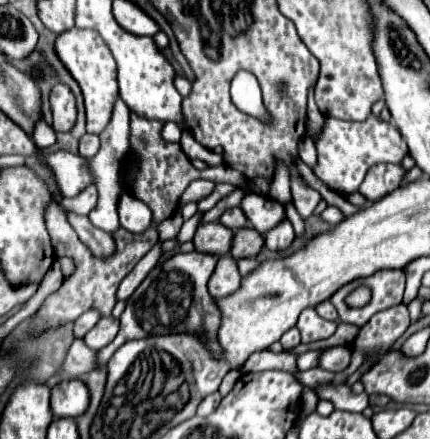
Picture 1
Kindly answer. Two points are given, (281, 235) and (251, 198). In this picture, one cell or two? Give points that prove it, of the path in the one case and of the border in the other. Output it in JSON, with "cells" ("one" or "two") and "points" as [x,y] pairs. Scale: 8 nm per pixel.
{"cells":"two","points":[[263,235],[266,235],[266,232],[273,230],[276,226],[279,226],[283,221],[285,221],[285,219],[287,219]]}

